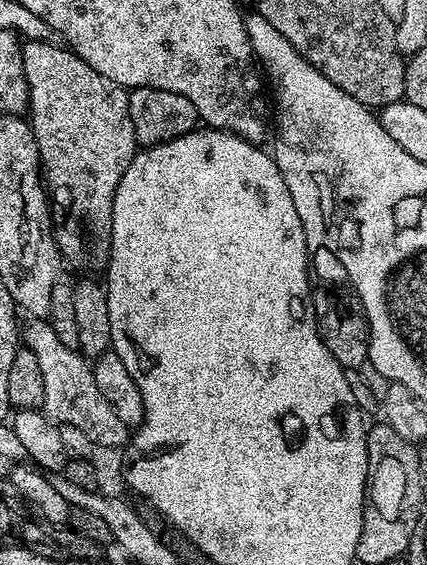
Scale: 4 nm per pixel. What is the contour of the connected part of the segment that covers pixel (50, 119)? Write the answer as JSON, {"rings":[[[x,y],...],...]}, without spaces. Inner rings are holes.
{"rings":[[[25,41],[22,46],[22,68],[28,85],[26,114],[38,144],[56,248],[65,263],[69,262],[80,270],[103,271],[112,247],[114,192],[118,188],[118,180],[122,180],[122,172],[130,168],[130,160],[138,153],[134,124],[128,118],[129,91],[123,86],[112,85],[106,76],[94,72],[86,60],[55,41]]]}

